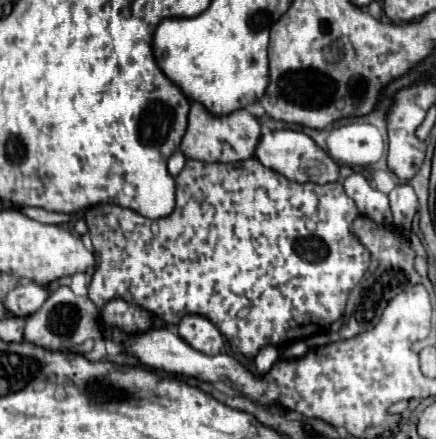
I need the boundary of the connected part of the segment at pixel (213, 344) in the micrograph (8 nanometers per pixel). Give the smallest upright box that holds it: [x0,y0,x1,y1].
[178,315,224,355]

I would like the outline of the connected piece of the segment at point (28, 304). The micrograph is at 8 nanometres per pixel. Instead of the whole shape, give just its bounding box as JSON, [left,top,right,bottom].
[6,281,48,317]

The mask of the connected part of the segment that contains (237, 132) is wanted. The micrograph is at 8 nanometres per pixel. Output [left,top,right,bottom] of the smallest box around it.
[180,103,262,163]

